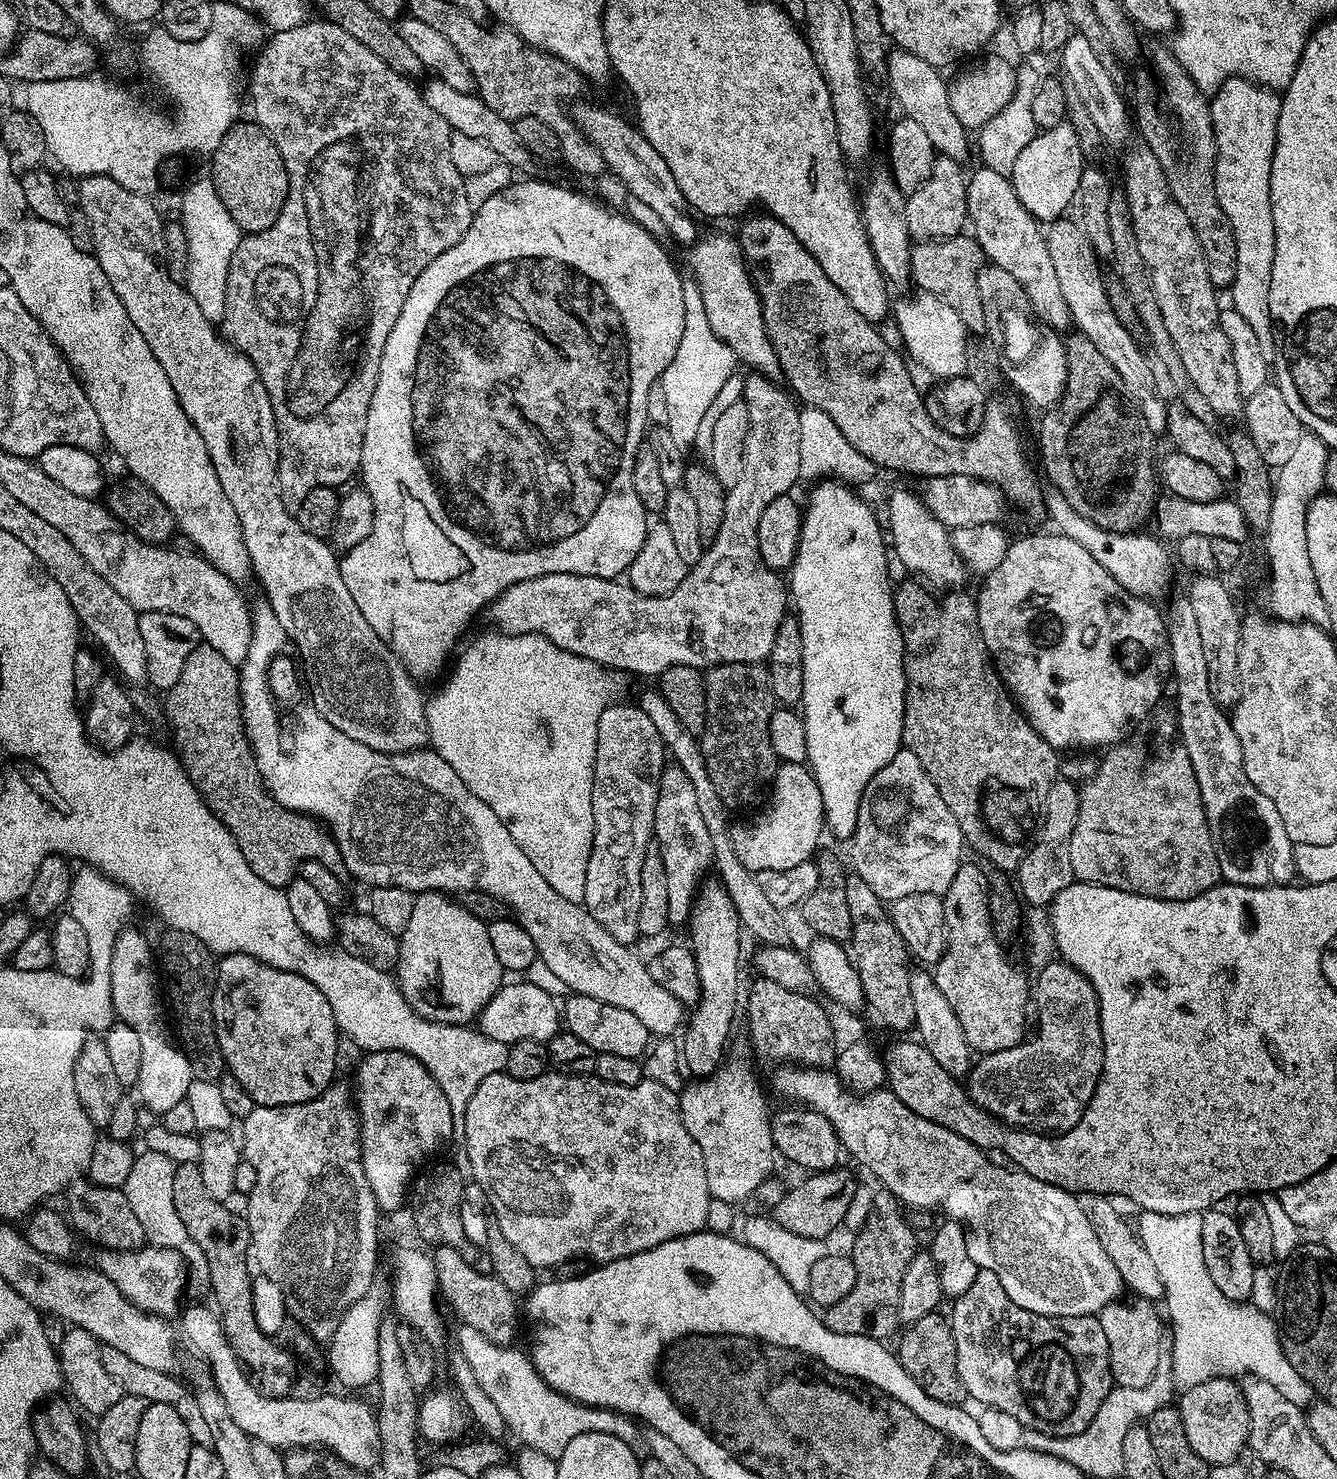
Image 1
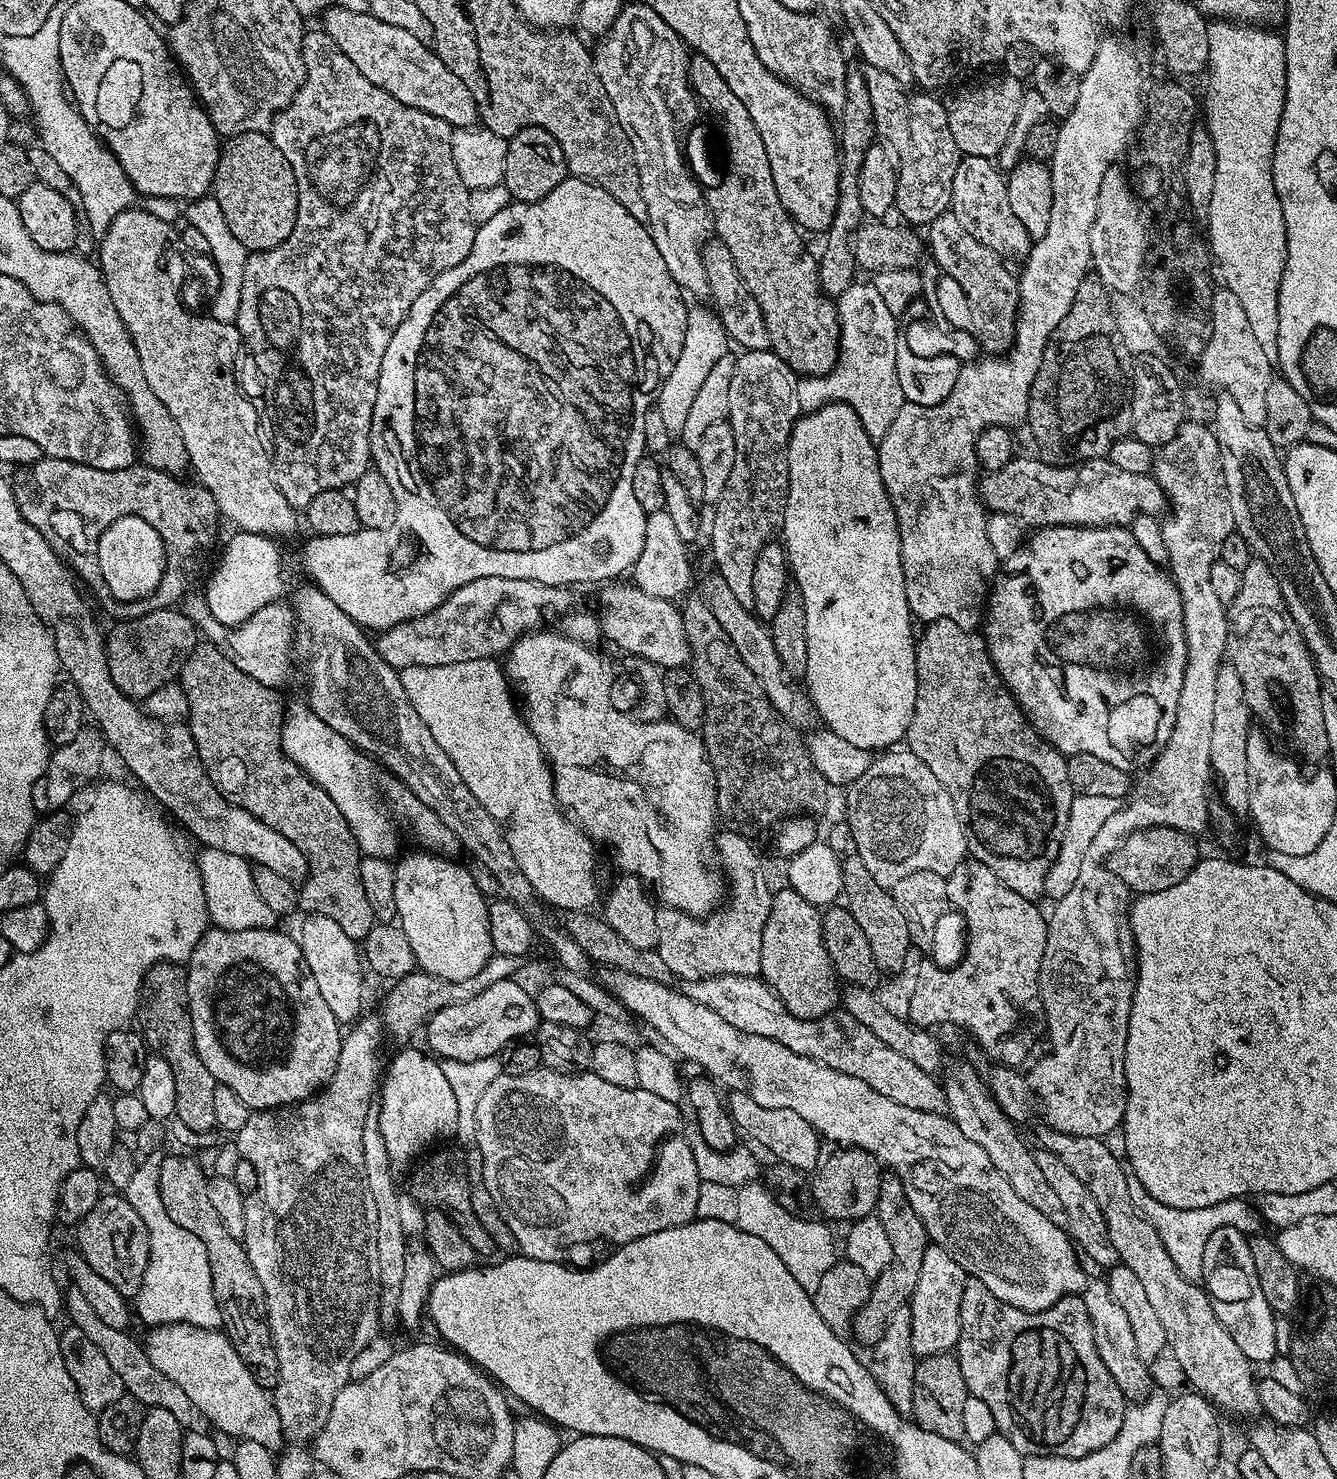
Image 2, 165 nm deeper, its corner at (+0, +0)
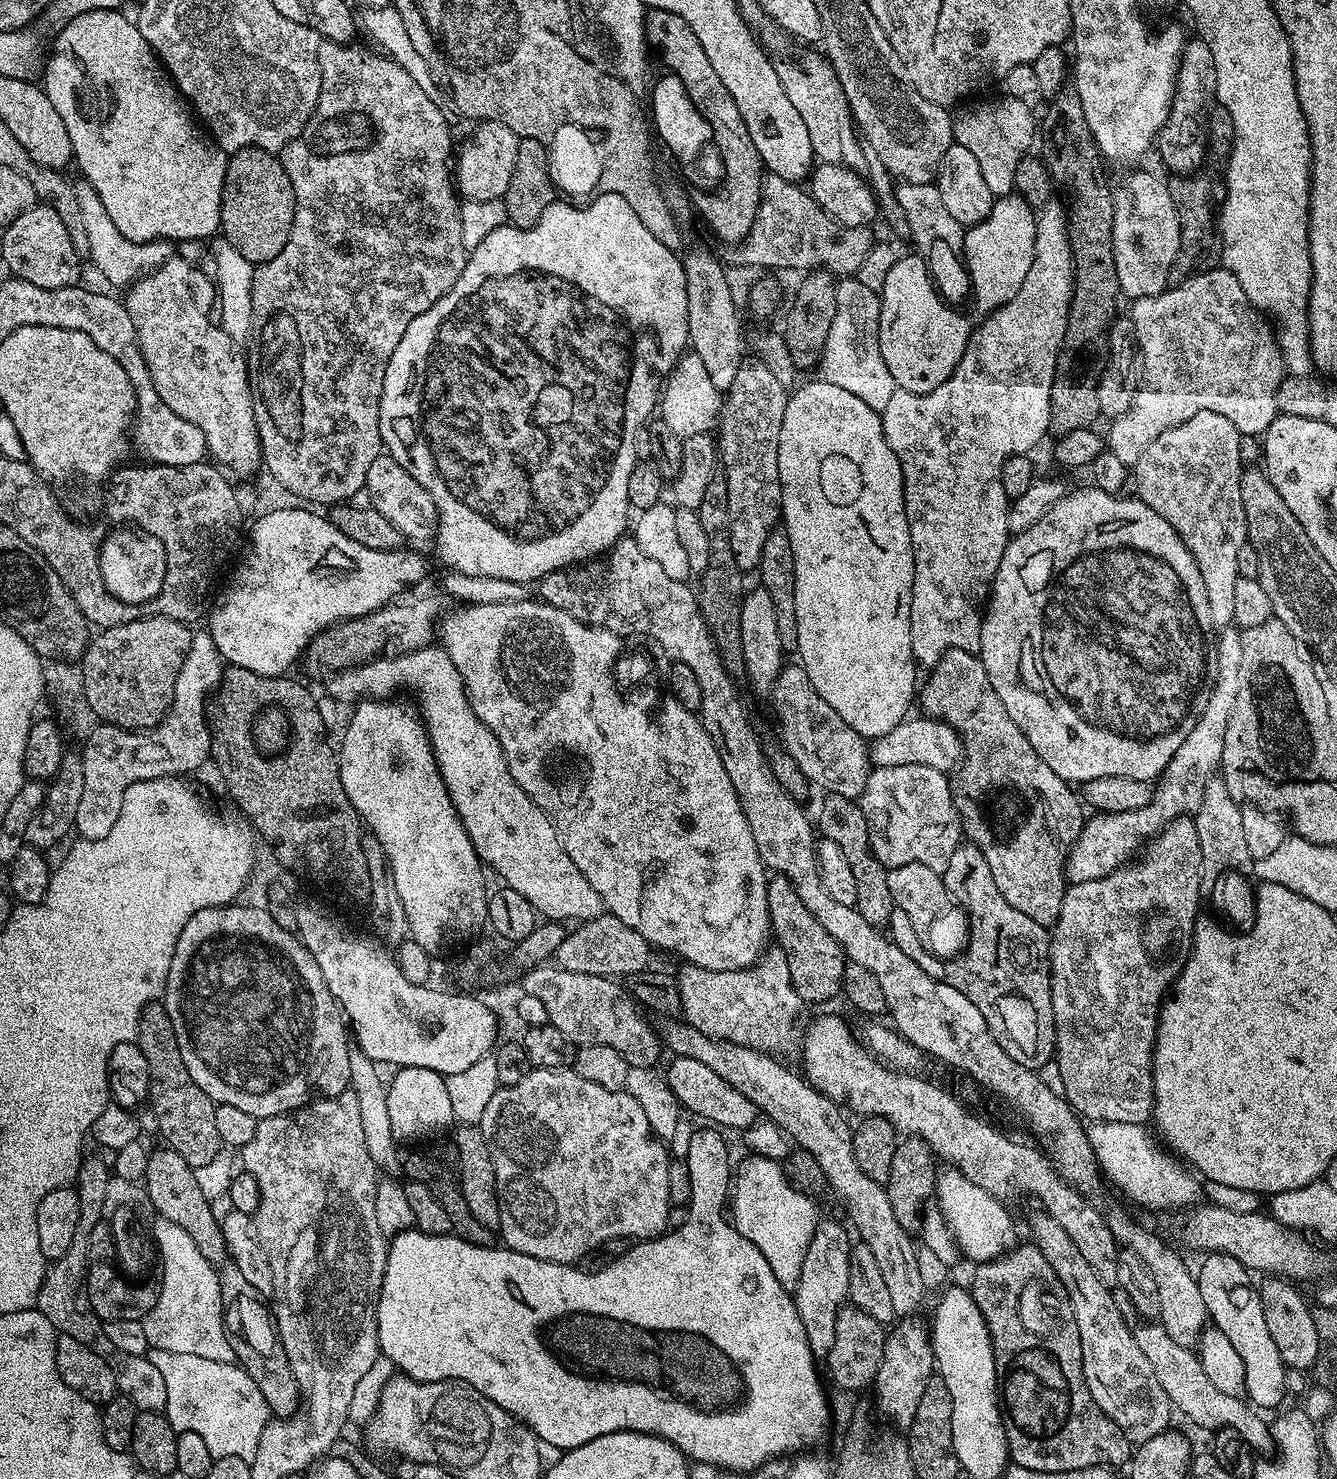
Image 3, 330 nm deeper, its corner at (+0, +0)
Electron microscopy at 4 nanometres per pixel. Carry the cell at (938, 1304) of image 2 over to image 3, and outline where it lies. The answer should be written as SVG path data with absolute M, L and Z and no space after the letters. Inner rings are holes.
M920 1318L901 1319L887 1333L884 1342L884 1361L882 1366L878 1366L878 1374L874 1381L876 1404L880 1407L881 1414L890 1423L897 1424L900 1430L912 1427L914 1414L918 1414L918 1401L922 1398L928 1383L933 1380L936 1367L929 1325L916 1319Z

